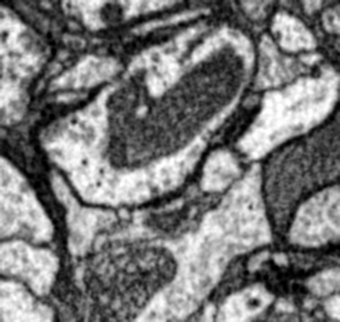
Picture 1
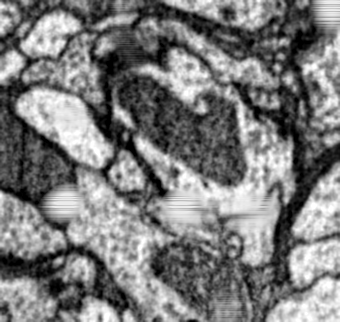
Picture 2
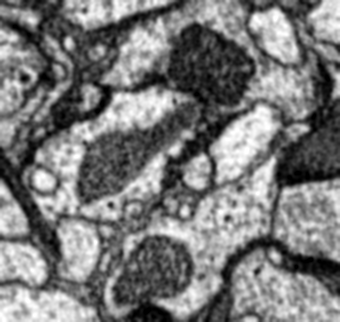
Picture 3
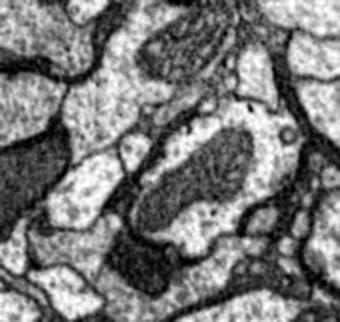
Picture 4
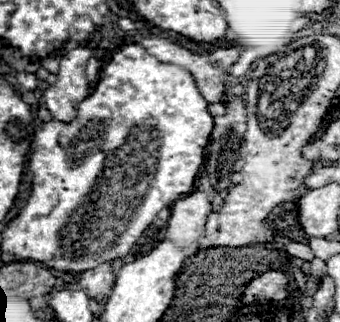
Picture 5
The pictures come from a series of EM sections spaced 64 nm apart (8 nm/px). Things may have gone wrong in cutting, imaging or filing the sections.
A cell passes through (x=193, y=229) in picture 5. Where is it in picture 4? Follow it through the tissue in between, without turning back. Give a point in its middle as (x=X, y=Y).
(x=134, y=147)

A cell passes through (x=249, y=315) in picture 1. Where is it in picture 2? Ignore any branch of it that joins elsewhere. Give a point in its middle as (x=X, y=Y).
(x=97, y=319)

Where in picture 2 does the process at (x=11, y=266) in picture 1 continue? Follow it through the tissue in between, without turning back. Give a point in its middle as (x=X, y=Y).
(x=333, y=256)

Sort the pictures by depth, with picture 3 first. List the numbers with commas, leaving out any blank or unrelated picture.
3, 4, 2, 1, 5

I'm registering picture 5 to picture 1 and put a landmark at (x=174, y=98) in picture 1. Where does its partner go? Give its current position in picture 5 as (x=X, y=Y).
(x=108, y=177)

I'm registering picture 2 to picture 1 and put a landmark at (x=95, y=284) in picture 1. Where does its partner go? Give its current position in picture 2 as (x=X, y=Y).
(x=246, y=286)

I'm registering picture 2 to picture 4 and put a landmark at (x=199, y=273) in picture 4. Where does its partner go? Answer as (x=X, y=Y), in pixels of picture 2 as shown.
(x=190, y=48)

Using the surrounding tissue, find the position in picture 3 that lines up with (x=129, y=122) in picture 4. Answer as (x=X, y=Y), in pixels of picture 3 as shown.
(x=207, y=204)

